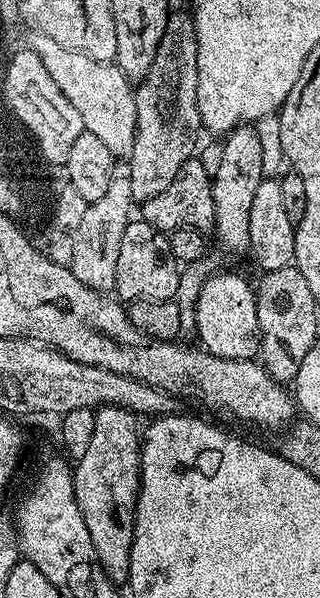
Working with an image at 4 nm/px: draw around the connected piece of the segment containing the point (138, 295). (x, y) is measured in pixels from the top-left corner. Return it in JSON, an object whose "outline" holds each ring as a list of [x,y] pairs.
{"outline":[[[142,218],[128,219],[125,234],[121,234],[121,250],[117,253],[117,278],[113,289],[114,295],[120,301],[132,300],[175,300],[181,265],[173,258],[173,250],[167,241],[168,233],[149,226]]]}

